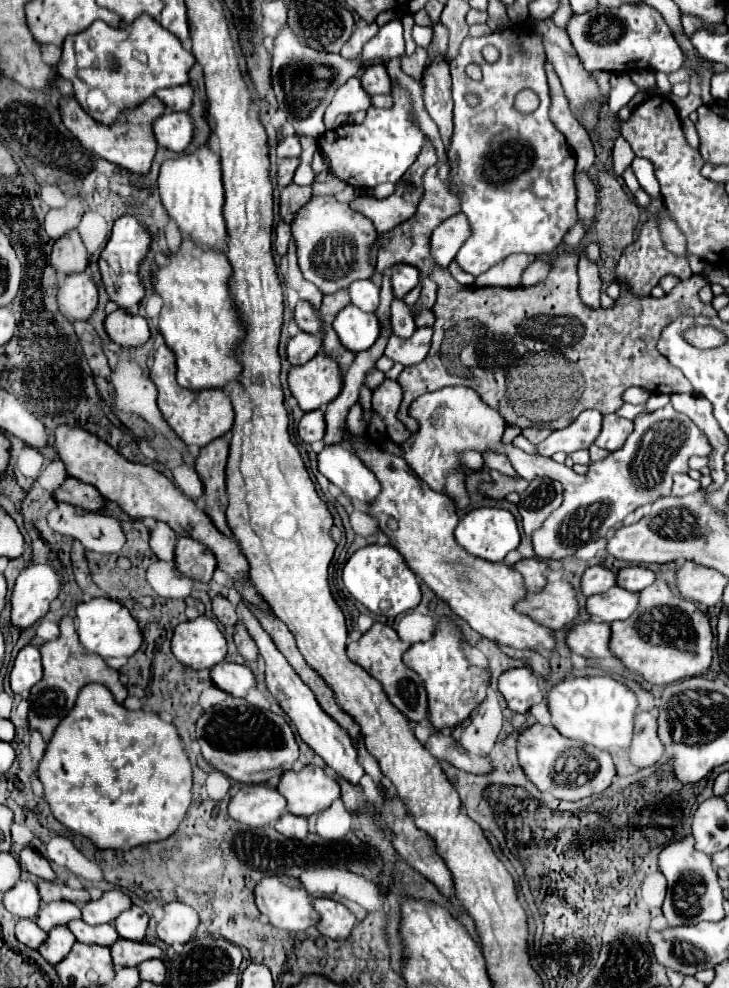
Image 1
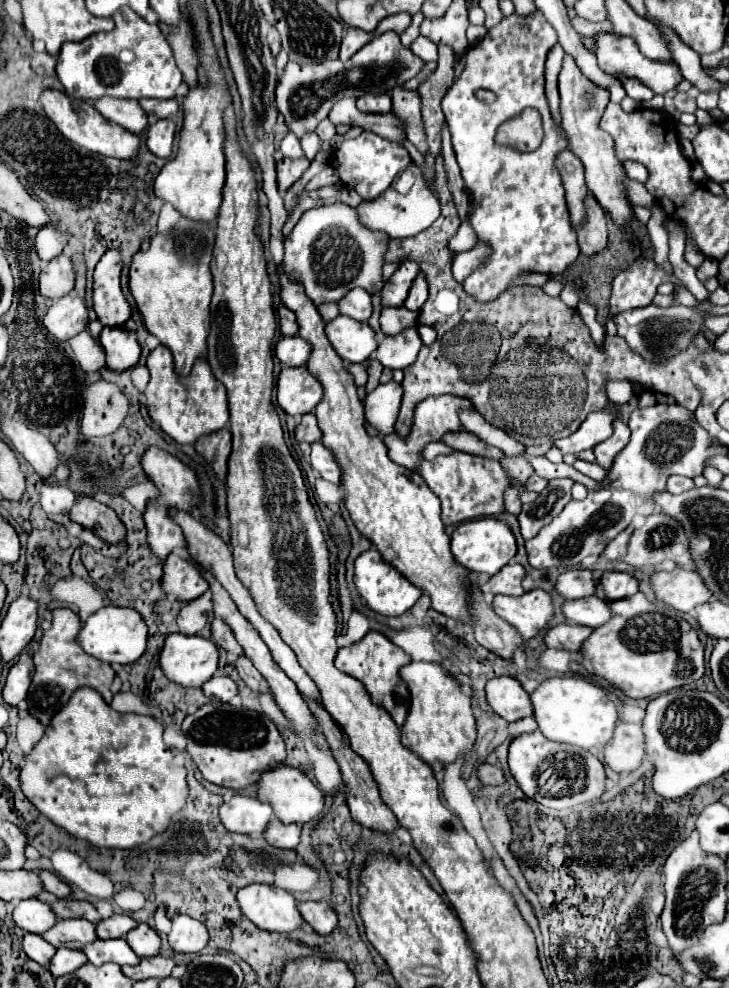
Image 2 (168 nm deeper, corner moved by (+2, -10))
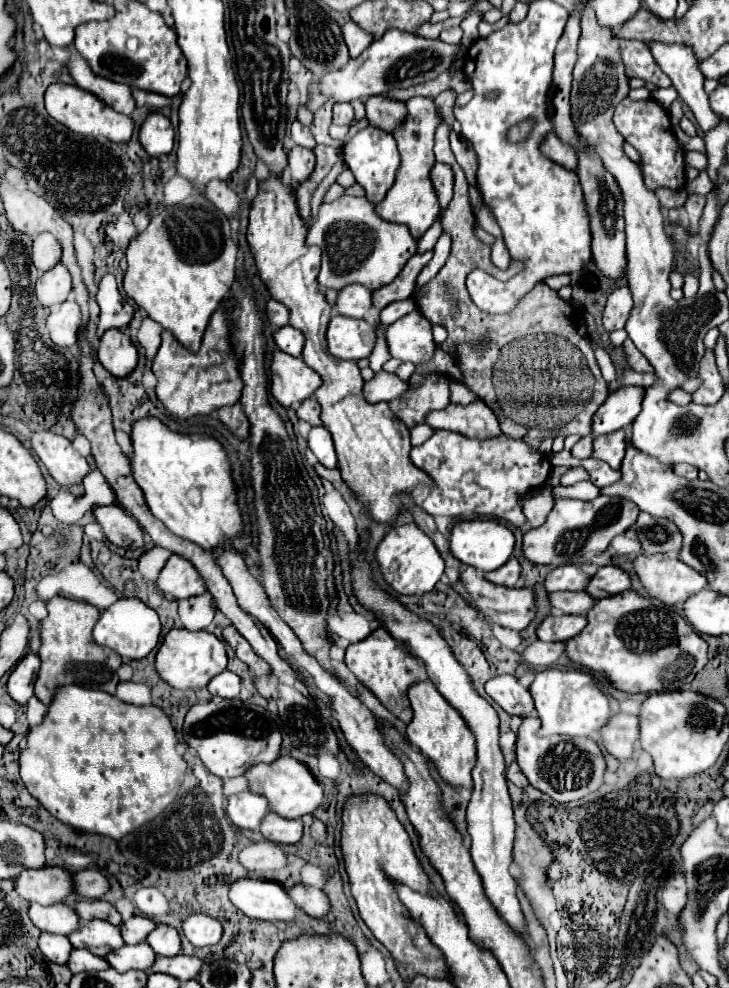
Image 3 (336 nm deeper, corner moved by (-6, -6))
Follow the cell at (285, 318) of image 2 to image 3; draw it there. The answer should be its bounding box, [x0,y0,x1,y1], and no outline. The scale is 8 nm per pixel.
[266,300,290,328]

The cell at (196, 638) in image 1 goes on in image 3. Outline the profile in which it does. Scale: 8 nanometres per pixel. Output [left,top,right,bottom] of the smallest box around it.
[156,628,226,690]

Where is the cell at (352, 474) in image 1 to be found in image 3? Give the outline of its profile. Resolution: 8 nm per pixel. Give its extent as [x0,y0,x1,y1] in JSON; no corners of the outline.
[308,426,338,470]

